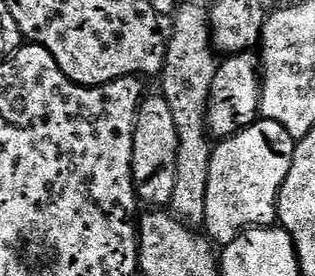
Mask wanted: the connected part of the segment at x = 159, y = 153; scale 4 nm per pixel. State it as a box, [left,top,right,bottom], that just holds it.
[131,93,177,208]

